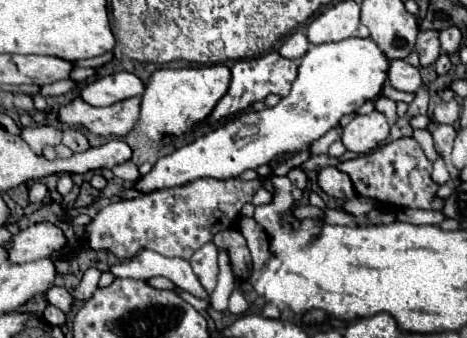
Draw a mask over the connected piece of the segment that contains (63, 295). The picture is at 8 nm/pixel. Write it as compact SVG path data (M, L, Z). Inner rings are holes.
M51 286L47 292L45 292L45 300L53 306L57 306L59 310L63 312L69 312L71 310L71 304L73 304L73 296L61 288L61 286Z

